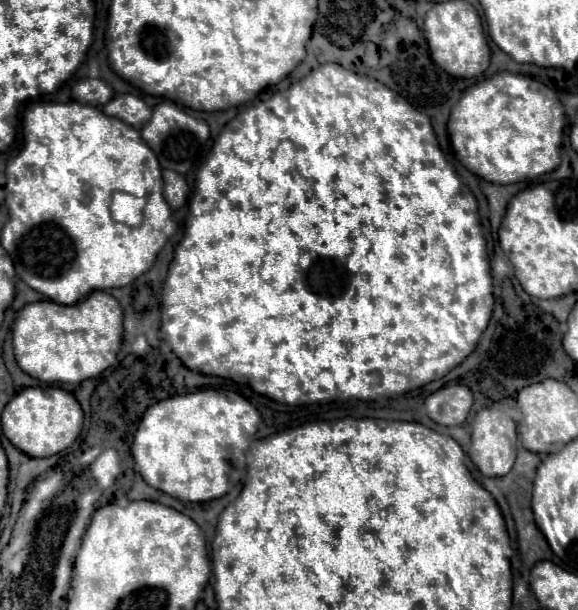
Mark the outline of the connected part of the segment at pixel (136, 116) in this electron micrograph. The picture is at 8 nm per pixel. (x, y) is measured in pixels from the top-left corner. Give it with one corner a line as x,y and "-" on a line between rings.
116,95
112,101
108,101
102,111
110,117
118,117
122,119
124,123
132,125
134,129
142,129
148,119
152,117
152,109
136,95

